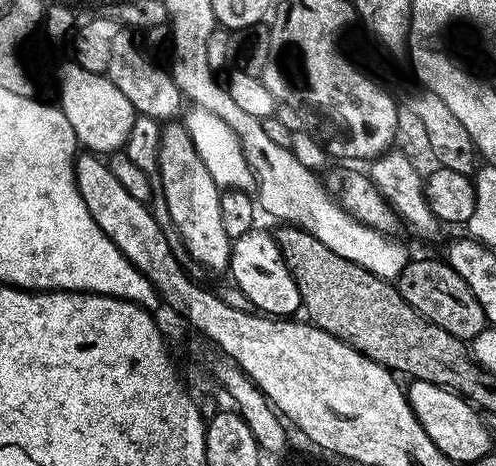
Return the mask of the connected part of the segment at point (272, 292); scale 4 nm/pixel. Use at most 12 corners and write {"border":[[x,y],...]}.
{"border":[[272,234],[232,240],[228,274],[270,317],[302,310]]}

